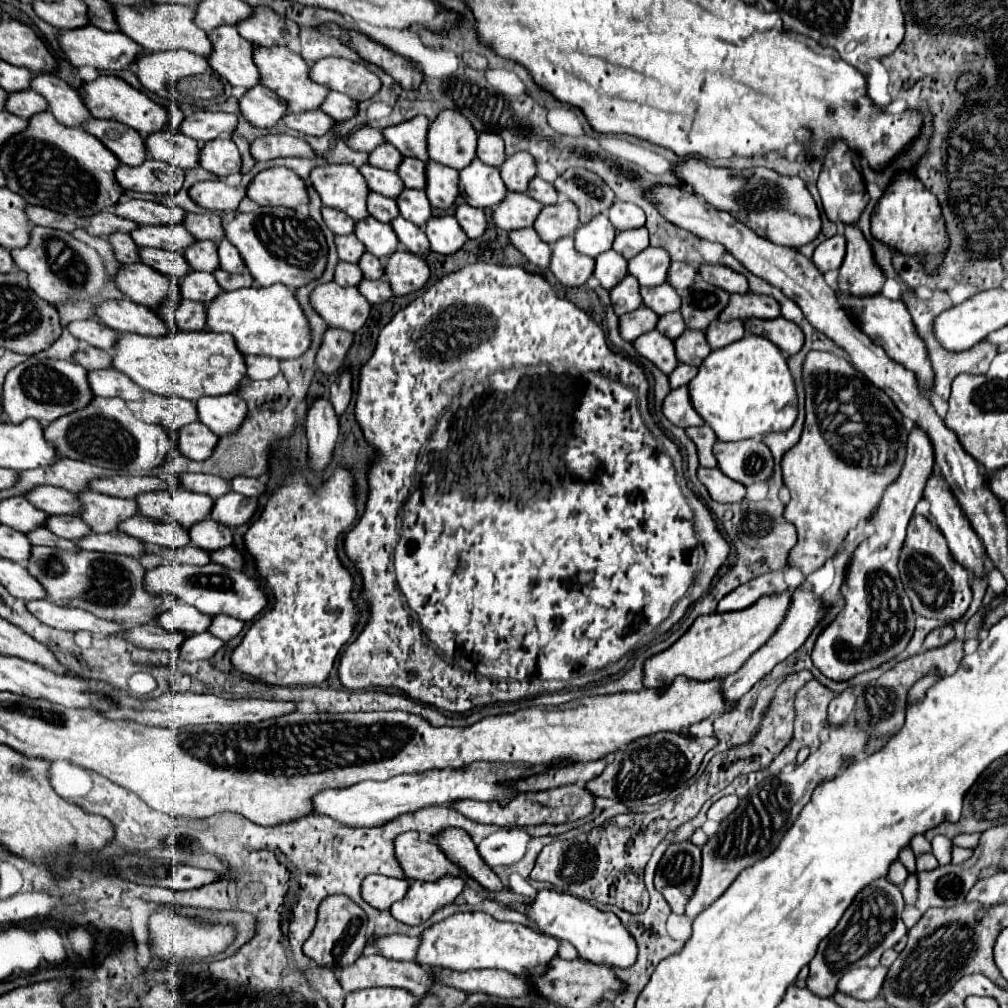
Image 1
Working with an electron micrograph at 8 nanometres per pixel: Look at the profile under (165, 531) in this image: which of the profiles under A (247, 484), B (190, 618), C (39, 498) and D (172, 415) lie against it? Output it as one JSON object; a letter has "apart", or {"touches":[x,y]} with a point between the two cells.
{"A":"apart","B":"apart","C":"apart","D":"apart"}

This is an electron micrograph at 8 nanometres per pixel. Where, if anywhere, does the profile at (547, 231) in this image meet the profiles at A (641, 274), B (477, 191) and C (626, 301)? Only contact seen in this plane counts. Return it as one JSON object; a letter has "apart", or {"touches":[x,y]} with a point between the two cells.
{"A":"apart","B":"apart","C":"apart"}

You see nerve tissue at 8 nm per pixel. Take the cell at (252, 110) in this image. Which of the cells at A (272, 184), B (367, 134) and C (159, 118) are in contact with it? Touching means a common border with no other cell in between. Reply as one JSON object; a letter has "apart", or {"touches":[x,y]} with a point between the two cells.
{"A":"apart","B":"apart","C":"apart"}

